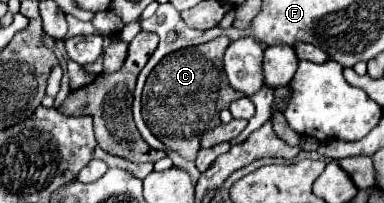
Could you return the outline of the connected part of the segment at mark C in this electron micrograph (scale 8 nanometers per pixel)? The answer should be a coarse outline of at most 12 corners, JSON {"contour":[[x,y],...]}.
{"contour":[[228,36],[164,56],[146,80],[144,122],[196,160],[220,110]]}

